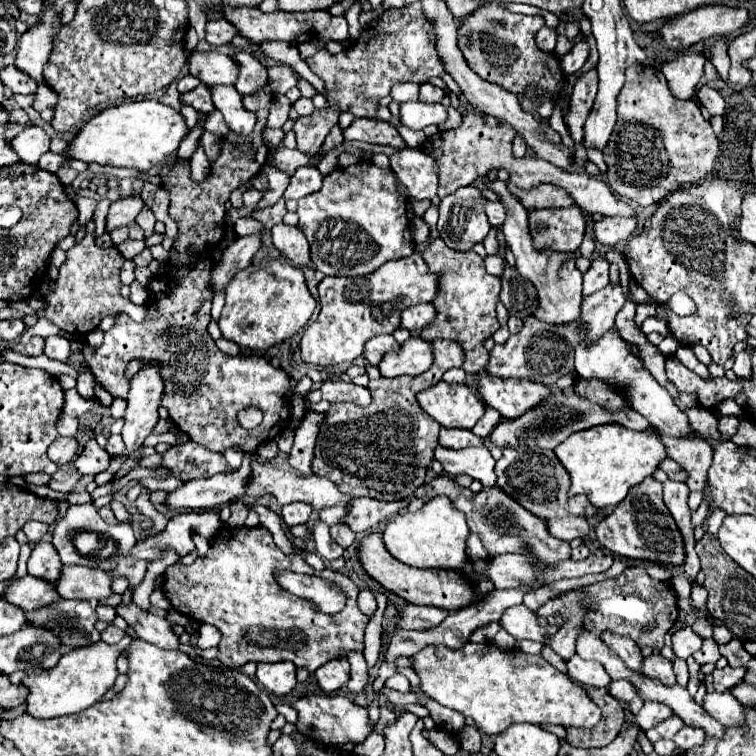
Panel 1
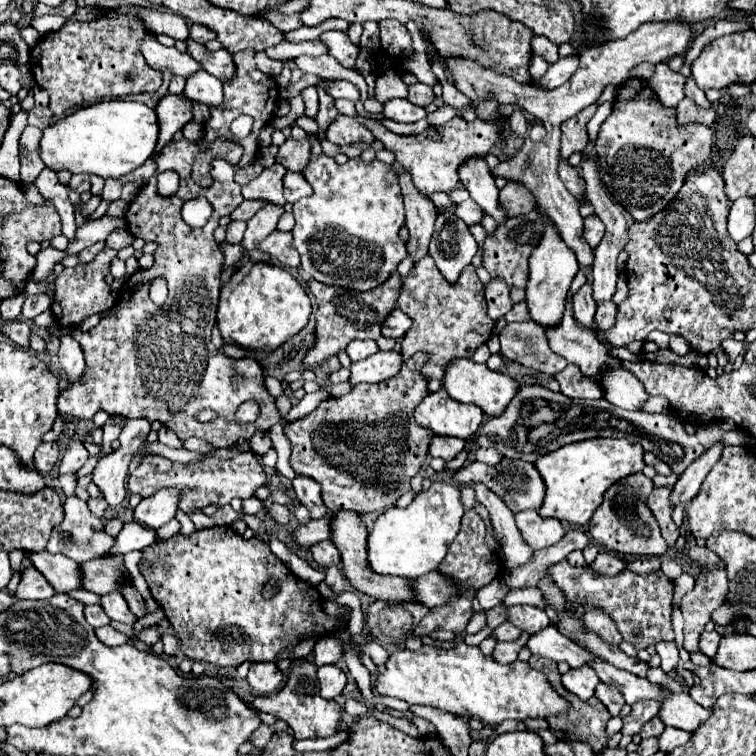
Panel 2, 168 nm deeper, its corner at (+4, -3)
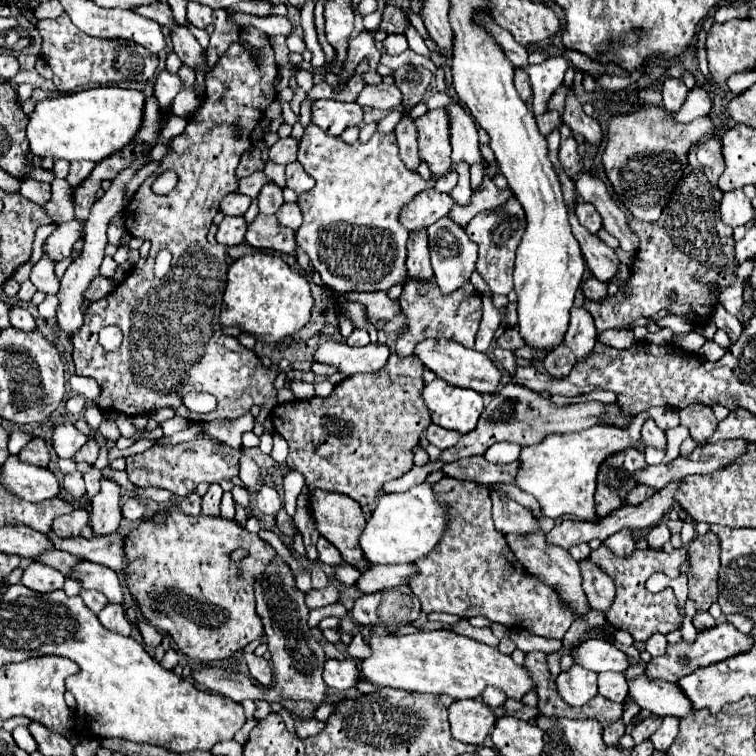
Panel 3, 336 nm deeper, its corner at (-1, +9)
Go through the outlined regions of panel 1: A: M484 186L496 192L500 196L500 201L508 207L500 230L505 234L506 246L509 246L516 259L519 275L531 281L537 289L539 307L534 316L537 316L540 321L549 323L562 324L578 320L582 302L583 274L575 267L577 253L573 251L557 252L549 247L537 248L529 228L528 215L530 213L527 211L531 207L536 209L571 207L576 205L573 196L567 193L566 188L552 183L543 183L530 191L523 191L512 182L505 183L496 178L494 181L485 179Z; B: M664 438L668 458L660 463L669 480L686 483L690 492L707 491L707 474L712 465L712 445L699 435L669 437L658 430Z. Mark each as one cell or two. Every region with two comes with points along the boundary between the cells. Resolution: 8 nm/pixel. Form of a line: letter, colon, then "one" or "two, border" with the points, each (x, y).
A: two, border (507, 183), (508, 190), (527, 209)
B: two, border (668, 458), (672, 458), (684, 470), (687, 476), (686, 482)

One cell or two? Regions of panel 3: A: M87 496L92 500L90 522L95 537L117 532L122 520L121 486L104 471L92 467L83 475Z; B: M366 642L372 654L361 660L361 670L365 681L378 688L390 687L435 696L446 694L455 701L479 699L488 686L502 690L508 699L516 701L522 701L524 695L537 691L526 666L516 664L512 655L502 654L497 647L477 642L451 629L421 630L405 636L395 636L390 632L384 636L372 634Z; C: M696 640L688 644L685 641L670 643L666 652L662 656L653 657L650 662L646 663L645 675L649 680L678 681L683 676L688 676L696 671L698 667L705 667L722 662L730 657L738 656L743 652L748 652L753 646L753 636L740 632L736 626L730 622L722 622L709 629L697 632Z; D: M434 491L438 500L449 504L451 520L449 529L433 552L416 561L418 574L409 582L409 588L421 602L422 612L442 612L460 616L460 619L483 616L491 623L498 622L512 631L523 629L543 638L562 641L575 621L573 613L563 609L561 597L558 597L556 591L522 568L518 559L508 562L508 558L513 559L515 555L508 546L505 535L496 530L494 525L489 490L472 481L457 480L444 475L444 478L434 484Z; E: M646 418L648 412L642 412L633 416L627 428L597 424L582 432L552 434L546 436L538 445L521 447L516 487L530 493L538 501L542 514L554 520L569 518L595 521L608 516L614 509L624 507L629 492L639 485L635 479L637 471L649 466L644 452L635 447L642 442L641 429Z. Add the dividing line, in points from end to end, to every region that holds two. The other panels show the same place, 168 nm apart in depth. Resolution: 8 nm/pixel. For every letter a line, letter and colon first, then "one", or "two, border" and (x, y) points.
A: two, border (104, 472), (100, 476), (99, 490), (90, 498)
B: one
C: one
D: one
E: two, border (635, 447), (628, 447), (622, 451), (615, 452), (600, 464), (592, 498), (597, 518)

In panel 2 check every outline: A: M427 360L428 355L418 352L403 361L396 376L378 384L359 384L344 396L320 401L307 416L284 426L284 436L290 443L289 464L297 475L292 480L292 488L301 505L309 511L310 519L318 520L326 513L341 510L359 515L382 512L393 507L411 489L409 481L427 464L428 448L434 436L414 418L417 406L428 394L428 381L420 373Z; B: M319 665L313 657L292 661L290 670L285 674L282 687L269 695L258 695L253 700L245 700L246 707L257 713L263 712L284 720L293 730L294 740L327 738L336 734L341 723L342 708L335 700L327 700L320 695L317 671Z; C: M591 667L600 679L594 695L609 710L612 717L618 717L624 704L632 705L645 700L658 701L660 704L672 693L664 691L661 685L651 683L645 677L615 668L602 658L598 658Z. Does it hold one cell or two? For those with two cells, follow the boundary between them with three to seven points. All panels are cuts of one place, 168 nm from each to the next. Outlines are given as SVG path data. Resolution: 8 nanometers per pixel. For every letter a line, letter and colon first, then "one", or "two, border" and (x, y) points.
A: two, border (297, 475), (308, 476), (317, 483), (320, 488), (322, 503), (328, 512)
B: one
C: two, border (600, 681), (615, 687), (626, 703)

